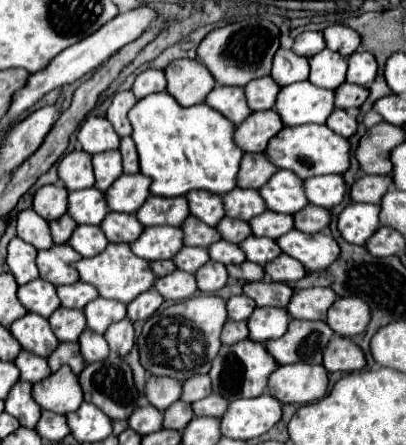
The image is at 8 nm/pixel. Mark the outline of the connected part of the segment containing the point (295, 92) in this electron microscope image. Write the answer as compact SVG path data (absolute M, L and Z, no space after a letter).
M310 81L294 83L280 89L274 109L288 127L326 123L328 115L334 111L334 91L316 87Z

